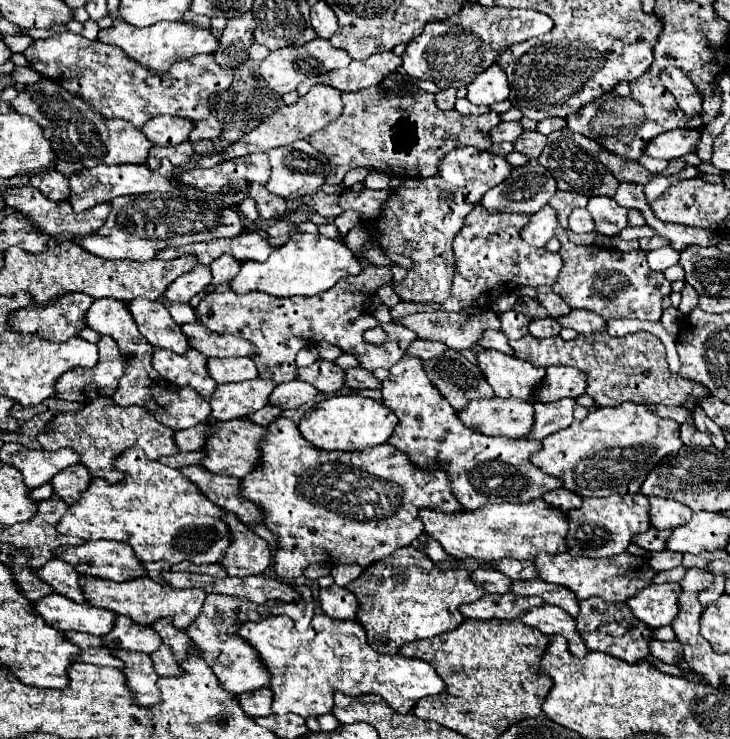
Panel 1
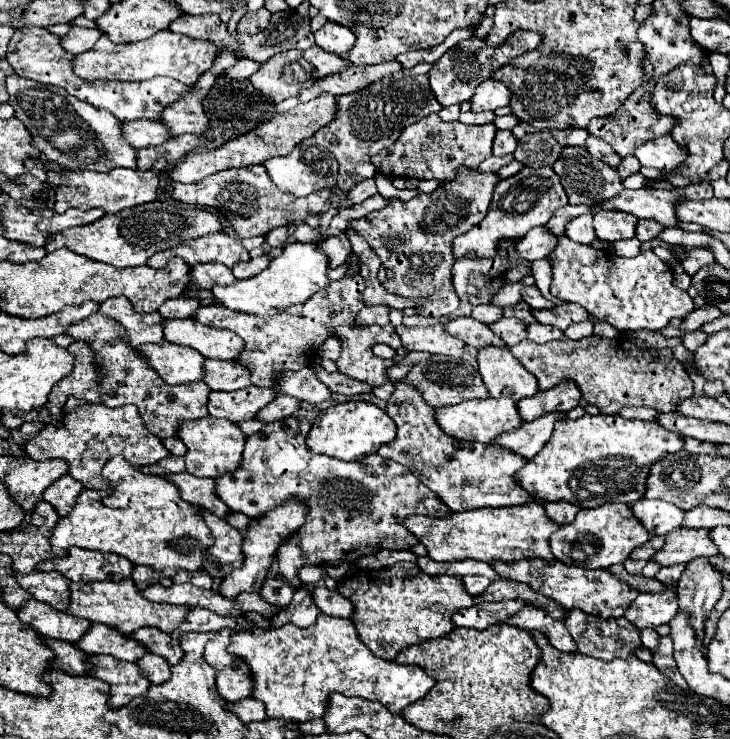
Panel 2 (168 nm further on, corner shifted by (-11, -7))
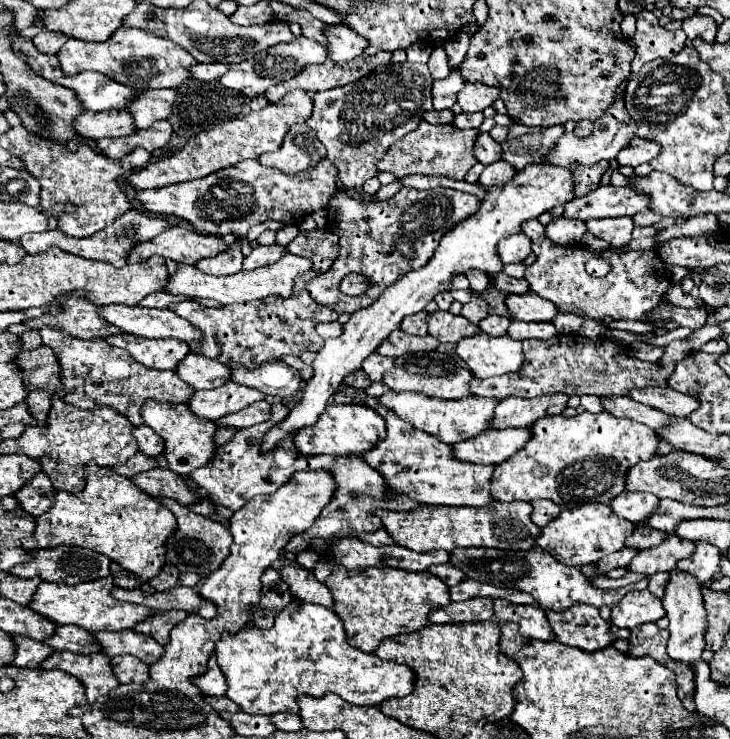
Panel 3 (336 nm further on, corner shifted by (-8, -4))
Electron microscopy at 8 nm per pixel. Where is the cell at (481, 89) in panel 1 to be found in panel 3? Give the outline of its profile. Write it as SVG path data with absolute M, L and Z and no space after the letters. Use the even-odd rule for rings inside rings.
M466 83L466 87L456 95L456 103L462 107L464 113L484 111L498 99L496 89L484 83Z

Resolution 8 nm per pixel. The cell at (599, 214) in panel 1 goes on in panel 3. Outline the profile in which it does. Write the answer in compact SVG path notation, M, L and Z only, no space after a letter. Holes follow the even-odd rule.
M616 217L616 219L592 219L592 221L586 221L586 227L596 237L608 241L612 247L622 247L630 241L634 223L632 223L632 217Z

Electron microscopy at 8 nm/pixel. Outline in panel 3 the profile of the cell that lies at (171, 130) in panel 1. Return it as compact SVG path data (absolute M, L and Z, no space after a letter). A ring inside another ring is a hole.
M108 109L108 111L86 111L74 119L74 131L80 137L88 139L102 139L102 137L124 137L134 133L130 113L122 109Z

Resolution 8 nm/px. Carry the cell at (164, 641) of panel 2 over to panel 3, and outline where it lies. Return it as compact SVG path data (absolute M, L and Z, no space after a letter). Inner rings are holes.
M98 631L93 632L92 637L96 637L100 653L104 653L106 657L134 655L148 665L156 663L162 657L162 645L156 645L152 637L144 637L136 631Z

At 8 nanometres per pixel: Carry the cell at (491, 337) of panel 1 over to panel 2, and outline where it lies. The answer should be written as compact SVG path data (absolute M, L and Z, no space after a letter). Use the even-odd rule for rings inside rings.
M455 318L451 322L445 324L447 332L459 336L461 340L465 340L469 346L481 350L487 346L497 346L497 348L507 348L507 344L503 344L503 340L485 324L477 322L475 318Z

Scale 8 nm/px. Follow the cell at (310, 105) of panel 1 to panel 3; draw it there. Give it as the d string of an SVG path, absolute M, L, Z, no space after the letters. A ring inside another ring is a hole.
M302 89L286 93L280 101L268 103L258 113L248 113L244 117L216 123L212 129L206 129L194 137L176 153L170 157L164 157L156 163L150 163L148 167L128 173L126 181L134 189L158 189L168 187L180 181L192 181L206 177L214 171L226 169L234 163L246 161L246 159L258 159L264 151L276 151L280 147L280 141L284 139L284 133L288 131L288 125L296 121L306 121L312 115L312 99Z

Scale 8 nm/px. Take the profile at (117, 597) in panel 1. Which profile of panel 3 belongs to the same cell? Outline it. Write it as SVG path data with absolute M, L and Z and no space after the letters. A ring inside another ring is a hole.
M112 575L88 581L88 583L78 583L78 585L64 585L64 583L40 583L32 601L30 609L40 613L42 617L50 619L56 625L76 625L86 631L124 631L132 629L132 625L140 623L152 609L142 609L142 605L132 605L132 603L120 603L116 601L110 591L112 591Z

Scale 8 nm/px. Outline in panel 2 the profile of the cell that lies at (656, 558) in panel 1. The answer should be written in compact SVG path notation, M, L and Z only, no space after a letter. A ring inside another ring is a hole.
M675 564L675 566L665 566L665 568L661 568L659 572L657 572L657 580L661 580L663 584L667 584L667 586L675 586L677 584L677 580L679 580L679 576L683 574L683 570L685 570L685 564Z

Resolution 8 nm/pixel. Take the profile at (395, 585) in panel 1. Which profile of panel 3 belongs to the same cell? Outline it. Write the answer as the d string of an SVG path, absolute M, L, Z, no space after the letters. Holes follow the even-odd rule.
M336 567L324 585L330 589L334 599L334 613L342 619L348 645L372 653L382 639L398 633L414 633L428 625L428 613L440 605L448 605L448 587L428 571L408 573L398 569L358 569L348 571Z

